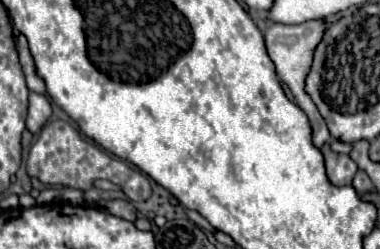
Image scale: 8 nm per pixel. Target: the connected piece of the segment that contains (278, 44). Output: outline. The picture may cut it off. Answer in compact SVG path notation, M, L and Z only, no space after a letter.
M311 20L311 22L305 22L305 24L297 24L297 26L285 26L285 24L273 24L267 32L265 32L265 44L267 44L267 52L269 52L269 58L273 60L275 68L277 68L277 76L279 80L283 80L289 90L293 92L293 96L297 98L299 106L303 108L303 112L307 114L309 122L311 122L311 128L313 128L313 144L317 148L321 148L331 136L329 136L329 130L327 130L327 124L325 120L321 118L321 114L317 112L315 104L311 102L311 98L305 94L303 86L305 86L305 76L309 72L309 66L311 66L311 56L313 56L313 50L315 46L319 44L323 32L327 30L327 24L321 22L321 20Z

